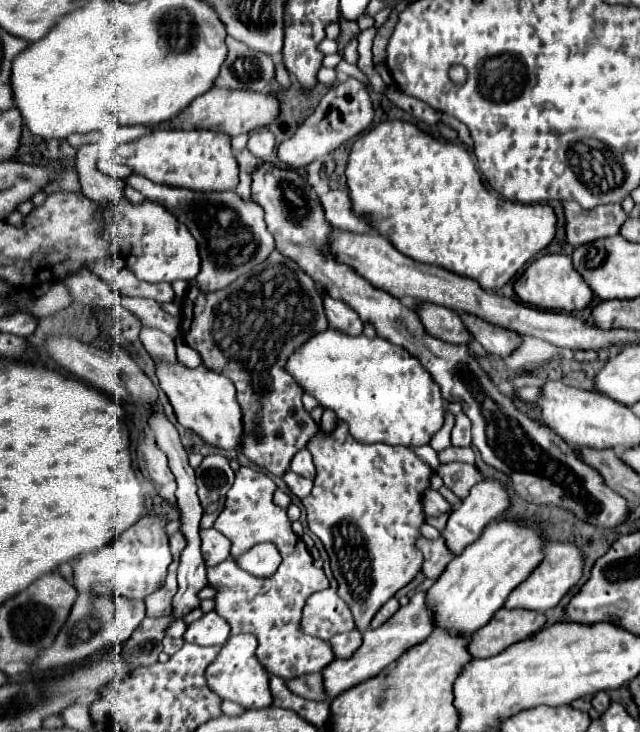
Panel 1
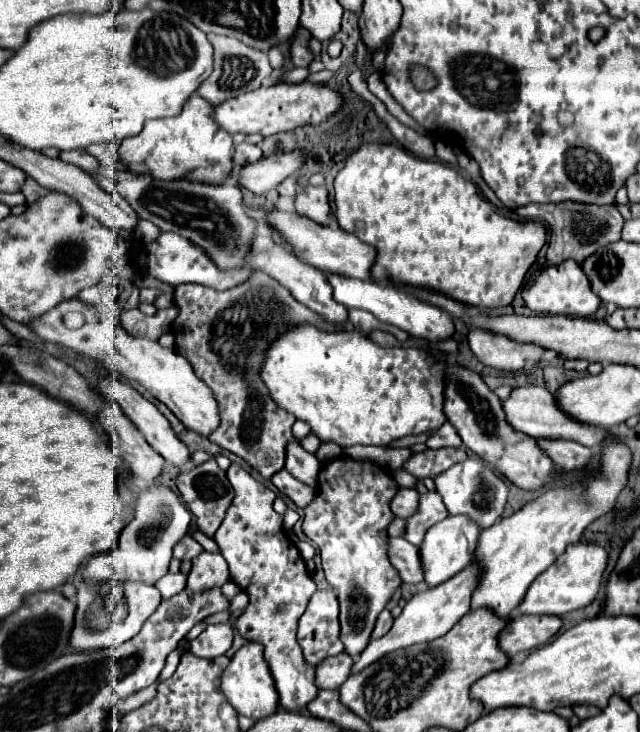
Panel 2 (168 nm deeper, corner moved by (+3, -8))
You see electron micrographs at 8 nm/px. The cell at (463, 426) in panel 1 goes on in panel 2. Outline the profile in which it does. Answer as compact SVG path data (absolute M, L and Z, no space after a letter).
M445 422L435 434L431 434L429 438L427 438L427 448L443 448L443 446L461 446L461 438L459 438L459 434L457 434L457 430L449 424L449 422Z

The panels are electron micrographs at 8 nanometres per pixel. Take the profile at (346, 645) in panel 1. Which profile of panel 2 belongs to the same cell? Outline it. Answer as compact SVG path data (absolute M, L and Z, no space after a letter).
M337 654L335 658L327 658L327 662L321 662L315 672L315 686L319 690L339 690L341 684L351 674L353 660L349 654Z

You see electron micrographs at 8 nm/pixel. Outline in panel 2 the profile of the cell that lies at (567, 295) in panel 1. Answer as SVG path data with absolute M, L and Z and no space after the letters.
M563 260L559 266L547 266L547 272L541 272L533 282L527 282L521 292L525 304L539 314L563 314L563 316L579 316L579 318L591 318L597 308L601 306L601 300L593 294L591 284L581 268L579 262Z

